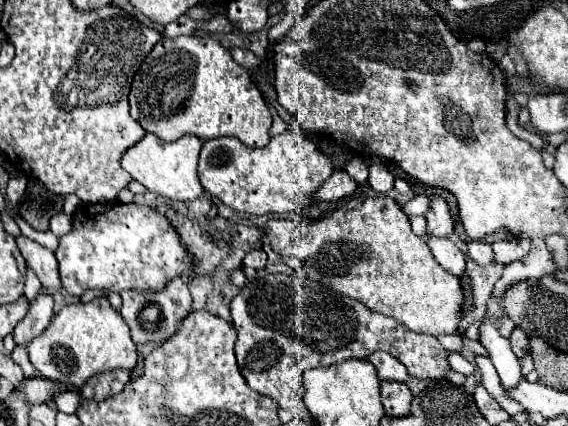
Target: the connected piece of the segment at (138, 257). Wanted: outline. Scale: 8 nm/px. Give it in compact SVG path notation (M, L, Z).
M82 202L76 212L72 214L72 230L60 238L60 246L54 252L58 260L58 272L62 286L72 296L82 296L90 288L106 288L110 292L122 290L160 290L172 278L190 278L190 270L194 266L194 258L190 250L180 240L174 226L162 216L158 210L140 206L140 204L124 204L124 202L100 202L100 204L86 204Z

